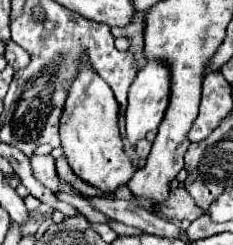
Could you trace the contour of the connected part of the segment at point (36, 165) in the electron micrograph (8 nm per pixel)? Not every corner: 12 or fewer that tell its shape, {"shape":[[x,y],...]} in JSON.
{"shape":[[34,155],[30,159],[34,177],[52,191],[76,193],[58,181],[54,157]]}

